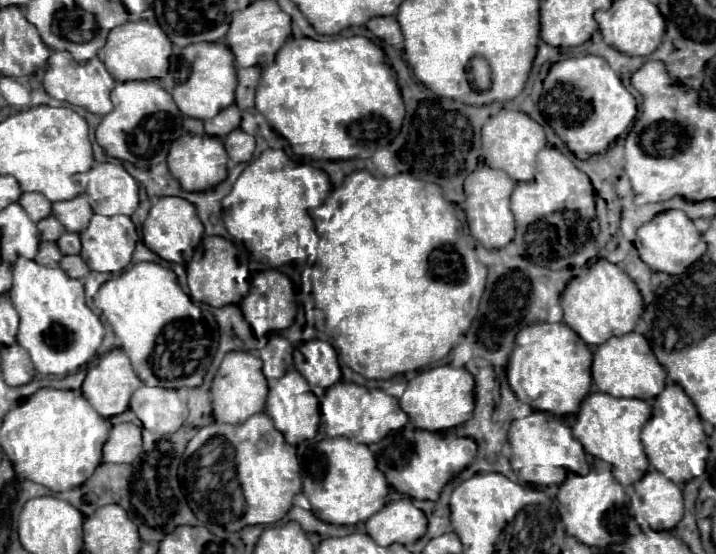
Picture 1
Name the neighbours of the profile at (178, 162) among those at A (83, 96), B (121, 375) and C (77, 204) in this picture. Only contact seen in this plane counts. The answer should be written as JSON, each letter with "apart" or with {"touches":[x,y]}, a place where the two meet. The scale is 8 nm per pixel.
{"A":"apart","B":"apart","C":"apart"}

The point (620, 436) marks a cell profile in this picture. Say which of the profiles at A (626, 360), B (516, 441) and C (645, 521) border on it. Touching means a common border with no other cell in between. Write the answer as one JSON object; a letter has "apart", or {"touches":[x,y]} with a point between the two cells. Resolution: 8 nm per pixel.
{"A":{"touches":[621,396]},"B":{"touches":[578,441]},"C":{"touches":[642,477]}}

